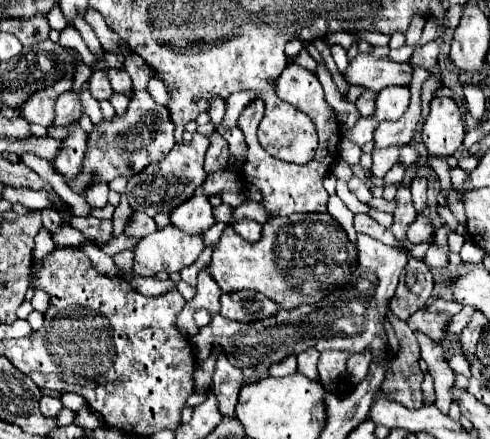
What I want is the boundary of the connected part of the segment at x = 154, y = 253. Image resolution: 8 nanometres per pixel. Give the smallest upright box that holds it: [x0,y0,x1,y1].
[133,226,203,276]

